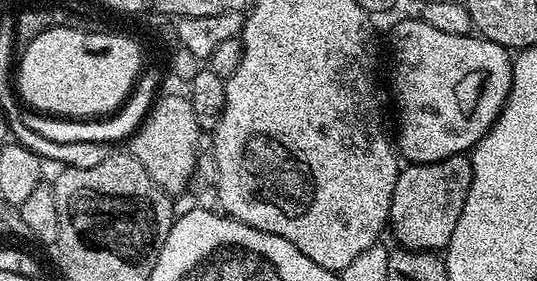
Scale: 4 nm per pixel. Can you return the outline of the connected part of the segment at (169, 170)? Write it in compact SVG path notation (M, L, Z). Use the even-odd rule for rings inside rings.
M187 94L164 95L153 102L145 117L131 136L131 155L150 173L150 181L158 185L169 197L187 192L188 182L196 171L196 154L200 151L202 128L194 117L194 105Z

